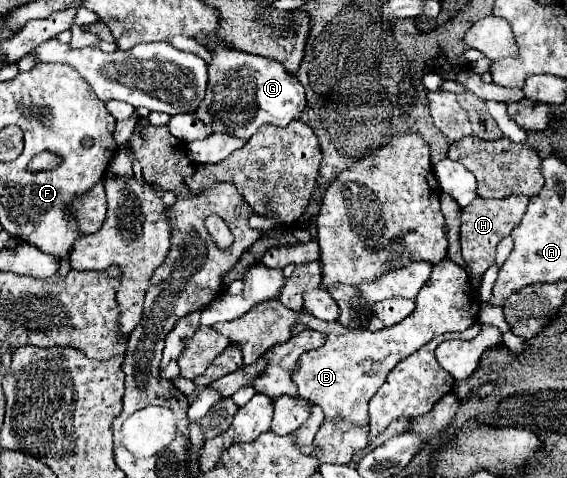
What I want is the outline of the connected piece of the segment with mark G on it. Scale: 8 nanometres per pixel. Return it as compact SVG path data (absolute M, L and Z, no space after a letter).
M215 48L213 64L209 64L209 84L203 102L197 108L197 118L211 128L213 134L225 132L241 140L249 140L263 124L287 126L305 110L305 92L299 80L289 74L283 64L253 56L231 48Z

